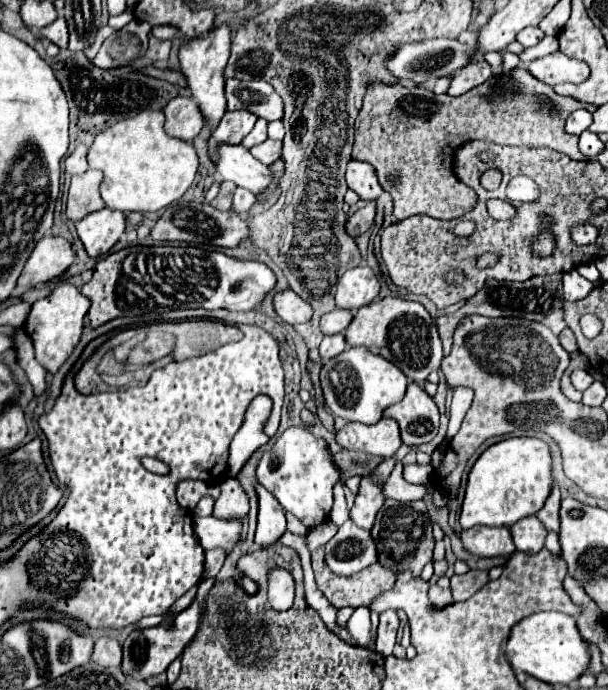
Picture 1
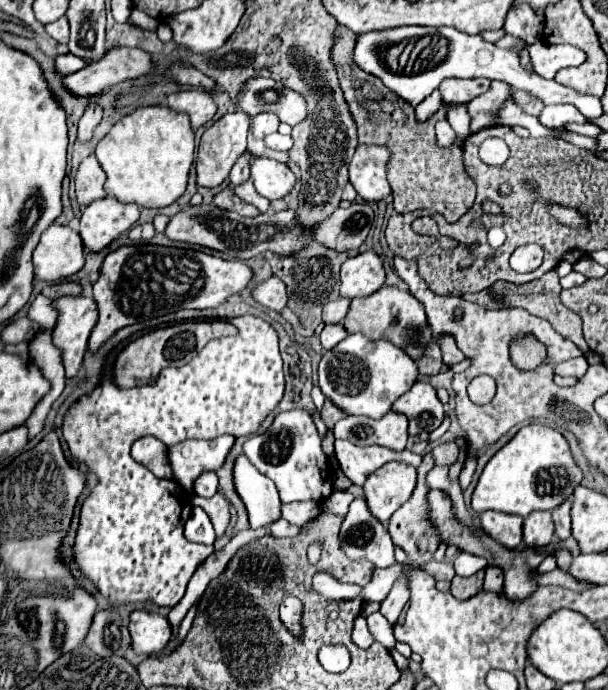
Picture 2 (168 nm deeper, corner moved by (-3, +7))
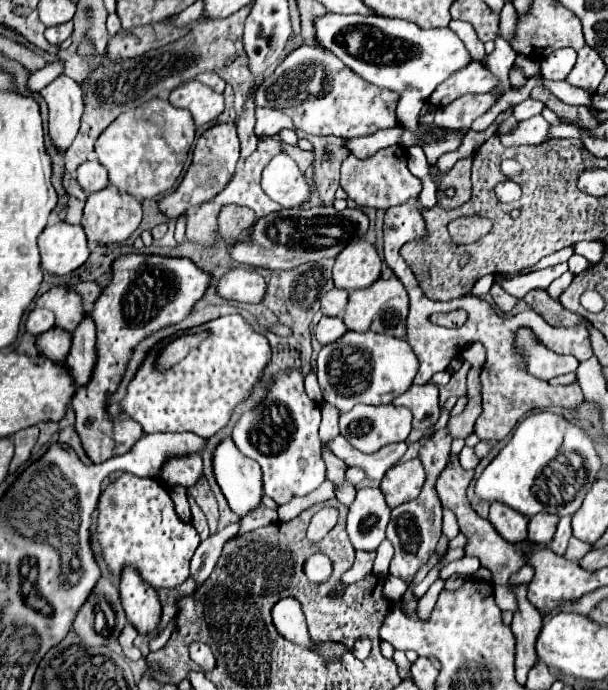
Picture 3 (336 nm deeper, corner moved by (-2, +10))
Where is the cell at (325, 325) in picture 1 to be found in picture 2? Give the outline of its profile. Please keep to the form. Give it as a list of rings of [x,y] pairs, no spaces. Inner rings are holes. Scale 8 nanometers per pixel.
[[[337,298],[337,300],[329,302],[329,304],[325,304],[325,308],[323,308],[323,322],[325,324],[341,322],[345,318],[347,310],[349,310],[349,302],[351,302],[349,298]]]

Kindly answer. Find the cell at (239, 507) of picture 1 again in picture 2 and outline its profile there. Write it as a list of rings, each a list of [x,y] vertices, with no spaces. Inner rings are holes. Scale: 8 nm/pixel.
[[[221,492],[217,496],[211,496],[211,498],[195,496],[193,504],[205,510],[205,514],[209,516],[209,520],[211,520],[211,524],[215,528],[217,538],[221,538],[225,528],[227,528],[227,524],[229,524],[229,504],[227,504],[227,498]]]

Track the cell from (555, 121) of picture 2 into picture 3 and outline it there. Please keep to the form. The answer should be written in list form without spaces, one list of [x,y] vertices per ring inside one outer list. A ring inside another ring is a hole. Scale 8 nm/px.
[[[526,99],[522,101],[520,105],[514,107],[514,117],[518,121],[524,121],[524,119],[530,119],[530,117],[536,117],[536,115],[542,115],[544,111],[544,103],[542,101],[534,101],[534,99]]]

